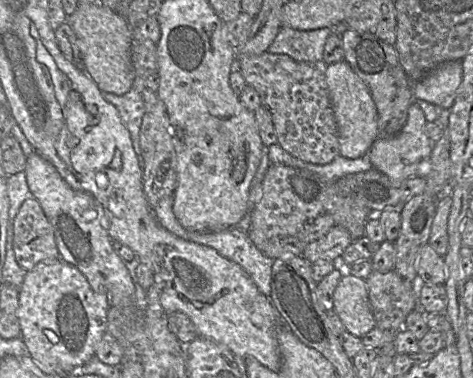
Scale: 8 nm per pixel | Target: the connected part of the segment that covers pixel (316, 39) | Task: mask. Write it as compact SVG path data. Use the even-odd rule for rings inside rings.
M345 22L337 24L334 28L324 27L309 31L282 26L269 46L268 52L288 55L295 61L322 61L327 38L332 33L341 35L347 29L349 27Z

